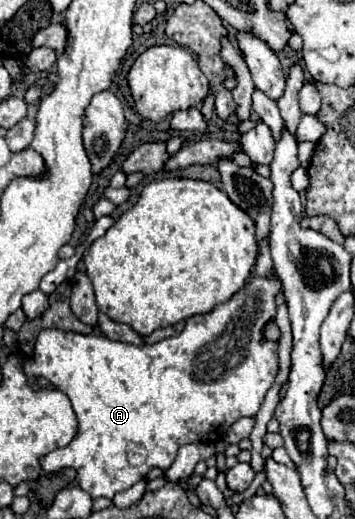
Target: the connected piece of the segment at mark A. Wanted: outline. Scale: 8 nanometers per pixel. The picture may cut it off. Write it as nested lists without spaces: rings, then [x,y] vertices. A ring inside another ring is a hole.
[[[251,276],[249,282],[225,304],[219,304],[215,306],[211,312],[207,314],[197,314],[197,316],[191,316],[187,322],[185,322],[185,328],[179,336],[171,336],[171,338],[165,338],[157,344],[143,344],[143,346],[133,346],[133,344],[125,344],[125,342],[113,342],[109,340],[107,336],[93,336],[93,334],[75,334],[75,332],[65,332],[65,330],[57,330],[57,328],[51,328],[51,330],[41,330],[37,340],[35,340],[35,348],[33,348],[33,355],[28,357],[21,355],[23,360],[23,374],[27,376],[27,384],[31,388],[35,388],[35,382],[39,378],[45,378],[49,384],[53,384],[57,390],[65,392],[67,398],[71,400],[71,406],[77,414],[77,434],[75,438],[65,446],[65,448],[57,448],[45,456],[39,458],[39,466],[41,466],[41,472],[43,474],[51,474],[51,472],[57,472],[61,468],[75,468],[77,470],[77,482],[83,490],[87,490],[91,494],[91,498],[113,498],[117,492],[125,492],[127,488],[131,488],[137,480],[141,480],[151,468],[161,468],[161,470],[167,470],[175,456],[177,456],[177,450],[183,446],[183,444],[191,444],[191,442],[219,442],[225,438],[225,432],[229,430],[229,426],[233,422],[237,422],[239,418],[243,416],[255,416],[261,402],[265,400],[265,394],[267,390],[271,388],[275,376],[277,376],[277,344],[275,342],[261,342],[263,336],[261,336],[261,328],[271,320],[275,318],[275,294],[281,292],[281,282],[277,278],[261,278],[261,276]],[[129,442],[137,442],[141,444],[145,450],[147,450],[147,460],[141,464],[141,466],[131,466],[127,462],[127,444]]]

